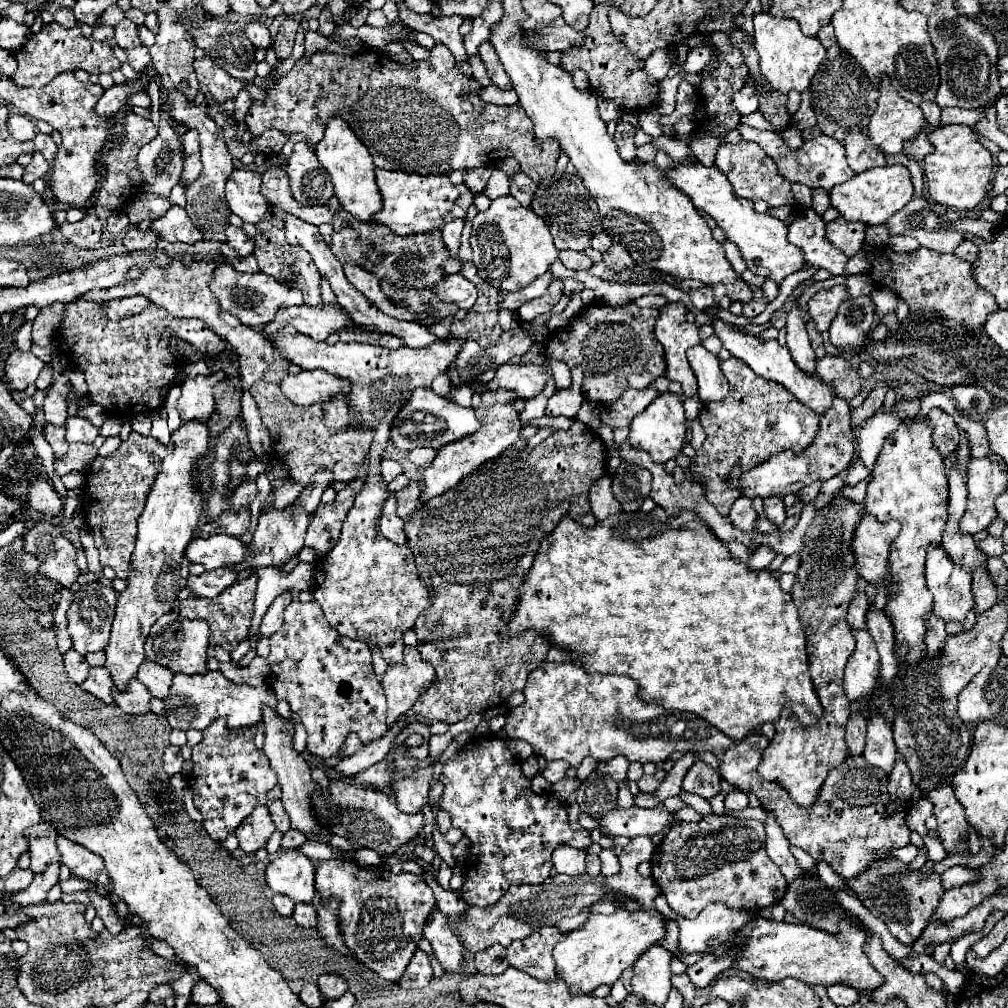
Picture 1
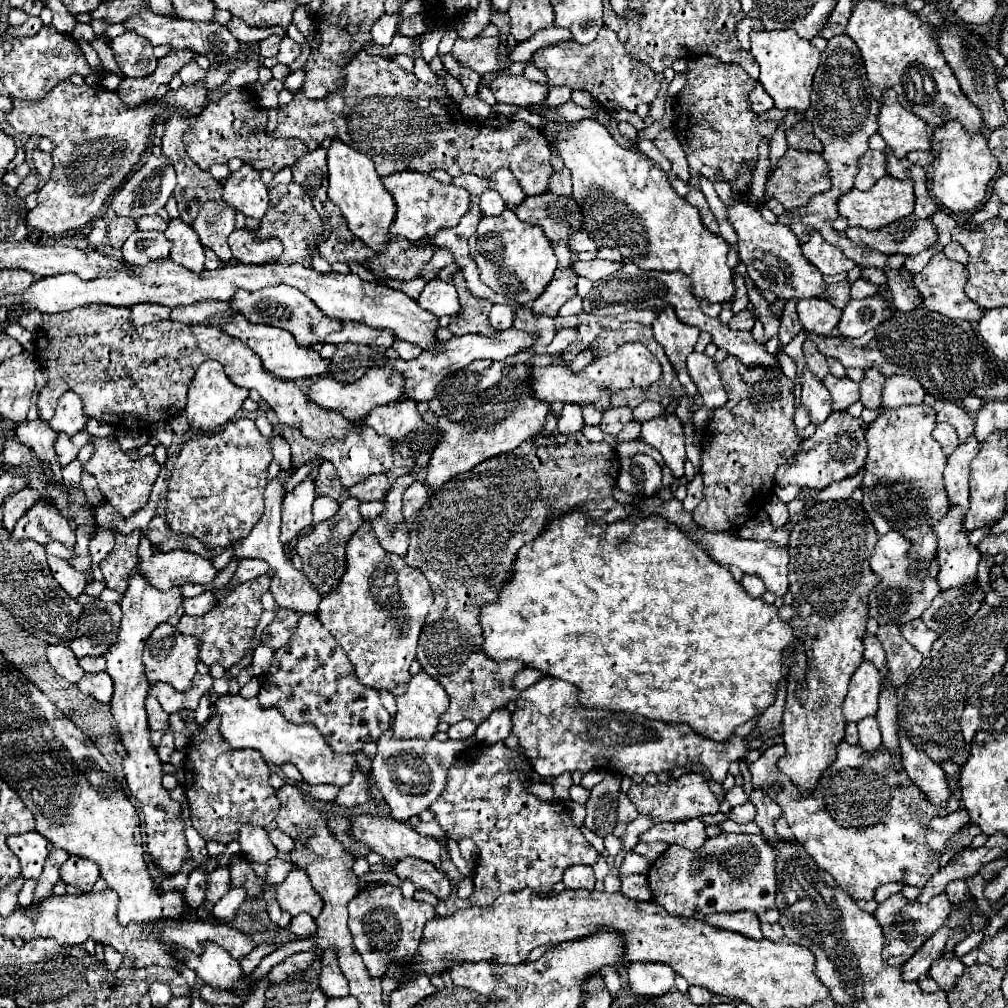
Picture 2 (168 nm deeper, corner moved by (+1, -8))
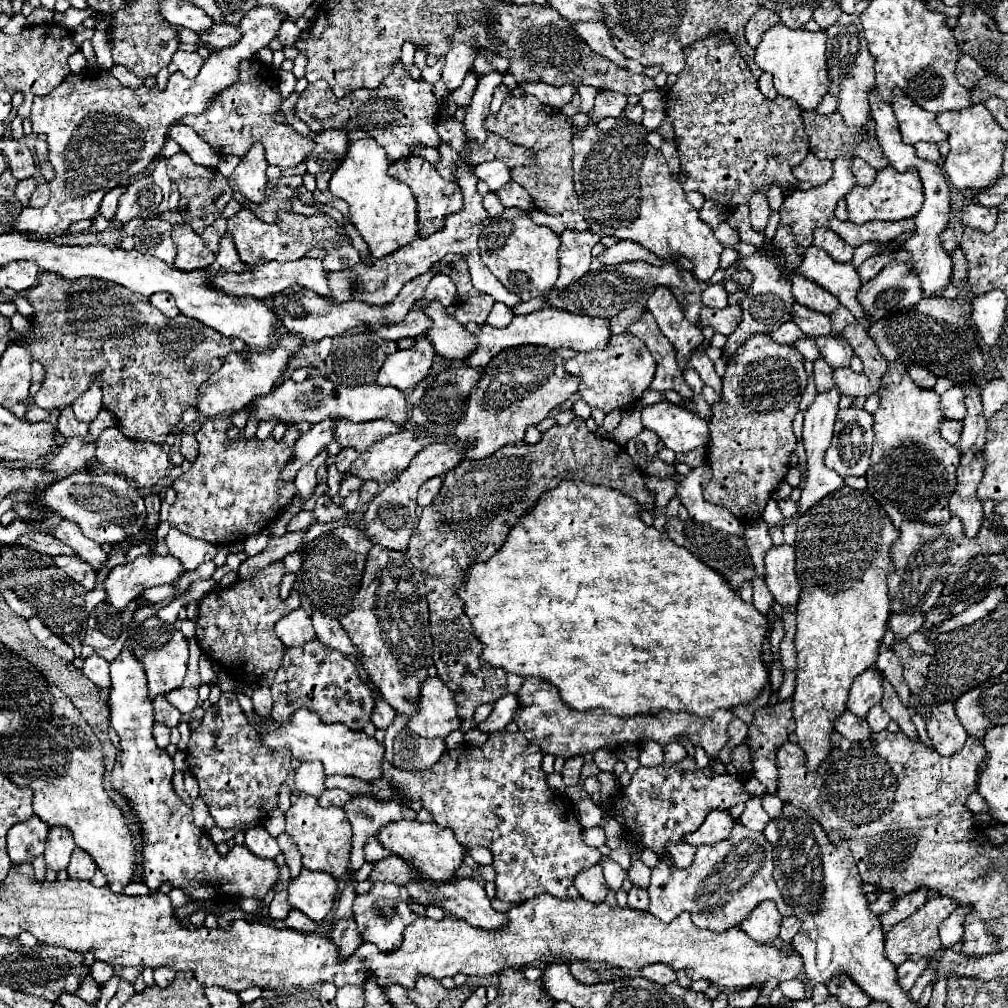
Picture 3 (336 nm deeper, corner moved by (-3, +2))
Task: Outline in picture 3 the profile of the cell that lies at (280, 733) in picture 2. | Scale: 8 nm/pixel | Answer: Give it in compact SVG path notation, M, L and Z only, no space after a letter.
M306 707L296 709L288 721L276 721L272 715L262 717L256 711L254 711L254 719L256 721L250 725L256 729L262 745L270 751L290 749L292 759L300 763L322 761L326 775L350 775L366 781L380 777L380 761L384 757L384 747L380 747L376 739L368 737L364 731L350 731L342 723L328 725L320 721L320 717L314 711Z

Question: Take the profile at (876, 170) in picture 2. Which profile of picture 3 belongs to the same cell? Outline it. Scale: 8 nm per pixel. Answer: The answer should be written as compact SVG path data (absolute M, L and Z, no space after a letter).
M856 157L852 161L852 173L858 179L856 185L870 185L874 181L874 175L876 175L876 171L864 159L860 159L860 157Z

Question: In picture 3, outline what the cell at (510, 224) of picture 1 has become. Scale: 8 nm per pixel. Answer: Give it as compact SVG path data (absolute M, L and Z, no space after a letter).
M518 207L504 209L498 217L486 217L480 225L480 257L484 265L508 287L508 291L530 301L548 293L558 279L558 247L560 237L544 225L536 225L526 211Z

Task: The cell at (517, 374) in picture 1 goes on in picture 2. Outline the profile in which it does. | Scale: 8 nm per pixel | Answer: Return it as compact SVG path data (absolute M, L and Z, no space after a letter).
M626 343L618 351L598 357L588 363L580 373L574 373L570 365L550 365L550 367L534 367L532 371L532 387L534 397L540 401L562 401L562 403L576 403L576 405L594 405L598 411L610 409L610 395L628 387L642 387L656 383L662 375L662 367L656 357L644 349L640 343Z

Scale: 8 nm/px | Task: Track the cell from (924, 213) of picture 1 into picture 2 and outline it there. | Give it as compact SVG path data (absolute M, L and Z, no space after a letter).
M908 215L876 231L848 227L846 235L850 241L862 243L868 249L878 249L886 255L916 255L936 243L936 229L932 221L918 219L916 215Z

